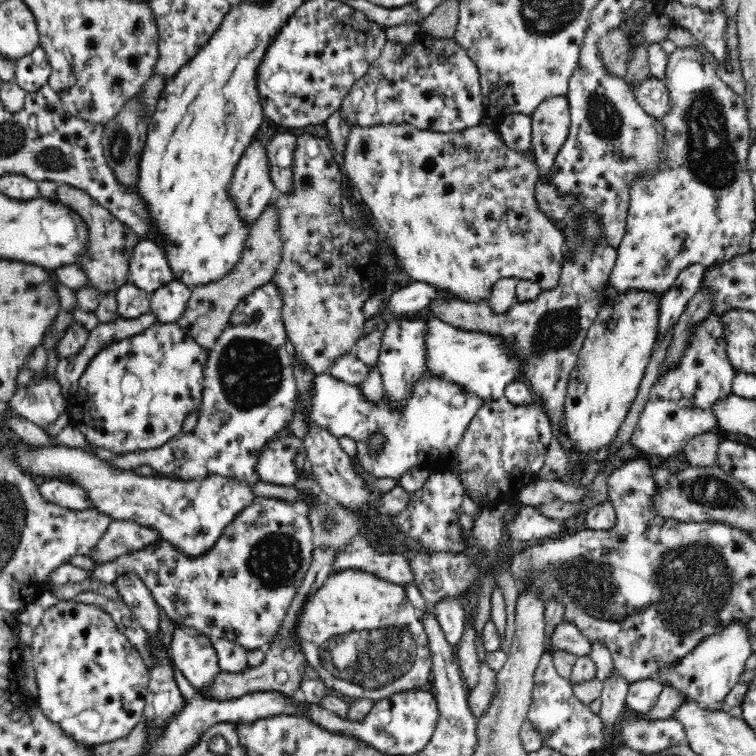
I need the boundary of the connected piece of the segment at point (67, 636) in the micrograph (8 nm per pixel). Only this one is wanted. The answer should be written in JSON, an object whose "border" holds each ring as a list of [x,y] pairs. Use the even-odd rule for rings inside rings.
{"border":[[[62,600],[59,604],[46,610],[42,616],[42,620],[38,626],[33,627],[34,634],[31,642],[32,662],[35,670],[35,681],[37,685],[37,702],[38,707],[42,710],[44,717],[60,727],[60,731],[64,733],[64,737],[69,738],[75,742],[76,746],[86,746],[86,749],[90,749],[100,744],[108,744],[108,742],[114,742],[120,738],[128,738],[130,734],[143,722],[143,714],[145,705],[147,704],[147,696],[149,695],[148,683],[149,683],[149,668],[144,657],[140,654],[140,651],[128,640],[128,637],[122,633],[120,627],[114,622],[114,619],[103,610],[100,610],[99,606],[92,604],[80,604],[70,601]]]}

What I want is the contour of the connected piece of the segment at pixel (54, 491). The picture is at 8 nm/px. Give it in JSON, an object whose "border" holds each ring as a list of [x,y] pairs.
{"border":[[[58,478],[45,480],[39,487],[40,495],[46,502],[57,504],[69,509],[93,508],[92,500],[80,485],[66,485]]]}

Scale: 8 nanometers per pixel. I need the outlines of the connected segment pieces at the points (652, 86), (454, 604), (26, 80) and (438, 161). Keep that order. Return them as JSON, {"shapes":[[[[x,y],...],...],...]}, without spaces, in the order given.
{"shapes":[[[[648,78],[642,86],[634,90],[634,95],[643,111],[656,120],[661,121],[672,110],[672,99],[664,78]]],[[[446,598],[440,604],[433,606],[435,610],[435,619],[446,637],[448,644],[456,650],[458,644],[464,638],[466,630],[466,612],[462,609],[462,604],[457,600]]],[[[38,46],[32,54],[14,62],[15,75],[12,82],[16,83],[27,94],[34,94],[47,84],[51,66],[44,51]]],[[[482,122],[464,130],[452,132],[420,130],[408,124],[386,124],[386,126],[378,124],[378,126],[368,126],[368,128],[361,126],[352,128],[343,158],[350,188],[355,191],[358,199],[371,216],[373,228],[383,235],[395,256],[402,262],[407,281],[416,280],[416,282],[432,284],[441,290],[452,291],[452,293],[456,293],[458,300],[482,302],[489,297],[492,286],[502,278],[534,281],[540,284],[543,291],[556,288],[563,267],[561,262],[566,248],[565,236],[538,209],[535,199],[535,184],[540,177],[540,171],[538,171],[536,153],[533,148],[525,151],[512,149],[506,144],[499,131]]]]}

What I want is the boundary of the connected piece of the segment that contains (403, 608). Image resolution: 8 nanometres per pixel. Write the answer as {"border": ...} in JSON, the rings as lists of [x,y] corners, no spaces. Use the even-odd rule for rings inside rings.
{"border":[[[360,569],[338,570],[326,580],[312,600],[304,606],[298,643],[306,662],[318,671],[318,676],[332,693],[352,699],[383,700],[406,690],[423,689],[430,684],[431,652],[426,625],[418,610],[408,599],[406,589],[399,584]]]}

